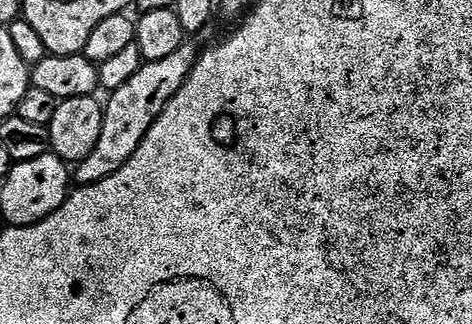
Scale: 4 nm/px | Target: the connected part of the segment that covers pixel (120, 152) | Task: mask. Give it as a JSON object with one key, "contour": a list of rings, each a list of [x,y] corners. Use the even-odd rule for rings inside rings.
{"contour":[[[184,42],[183,47],[177,49],[177,53],[169,53],[169,57],[161,61],[144,62],[143,67],[137,69],[137,73],[133,73],[133,77],[129,77],[125,85],[121,85],[121,89],[110,92],[108,99],[111,100],[106,100],[103,109],[101,137],[93,153],[89,153],[89,157],[85,157],[74,168],[73,179],[76,184],[90,185],[106,181],[110,175],[117,173],[117,169],[128,163],[133,153],[137,153],[141,141],[145,141],[157,117],[161,117],[169,101],[173,101],[173,97],[185,85],[195,68],[201,51],[191,43],[194,42]]]}

